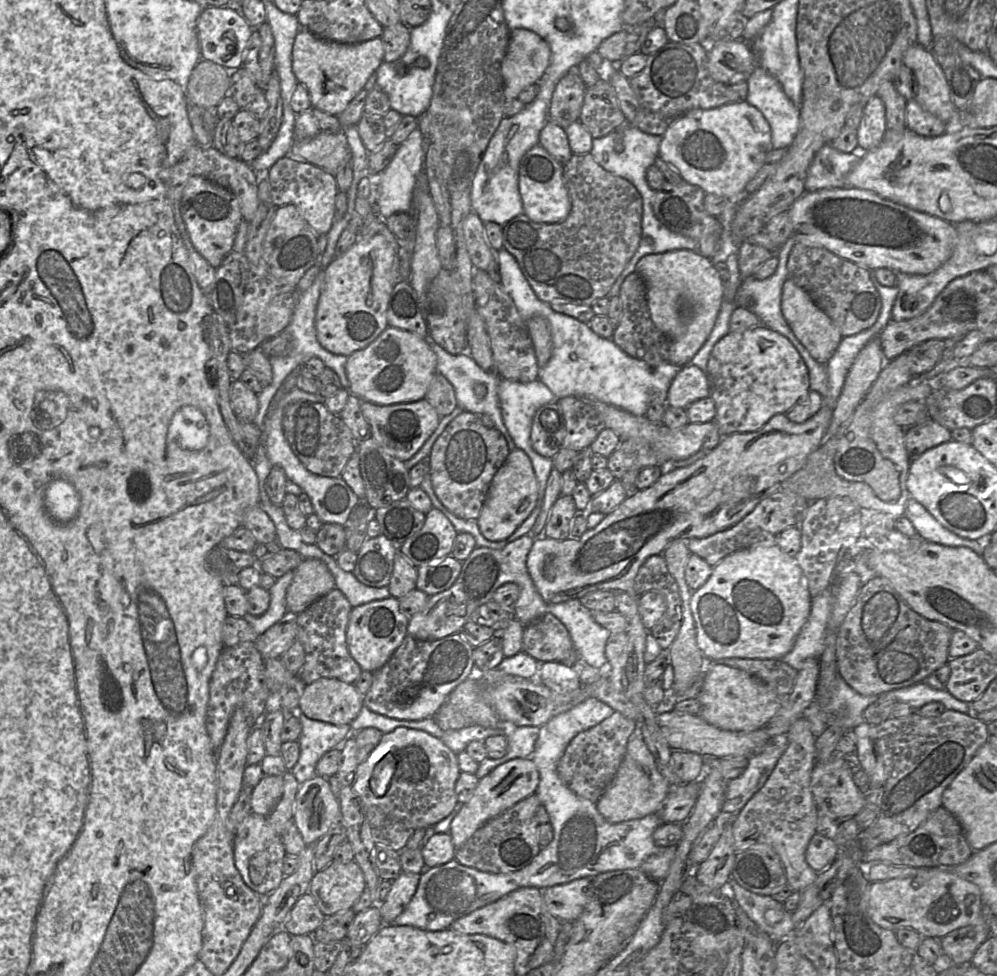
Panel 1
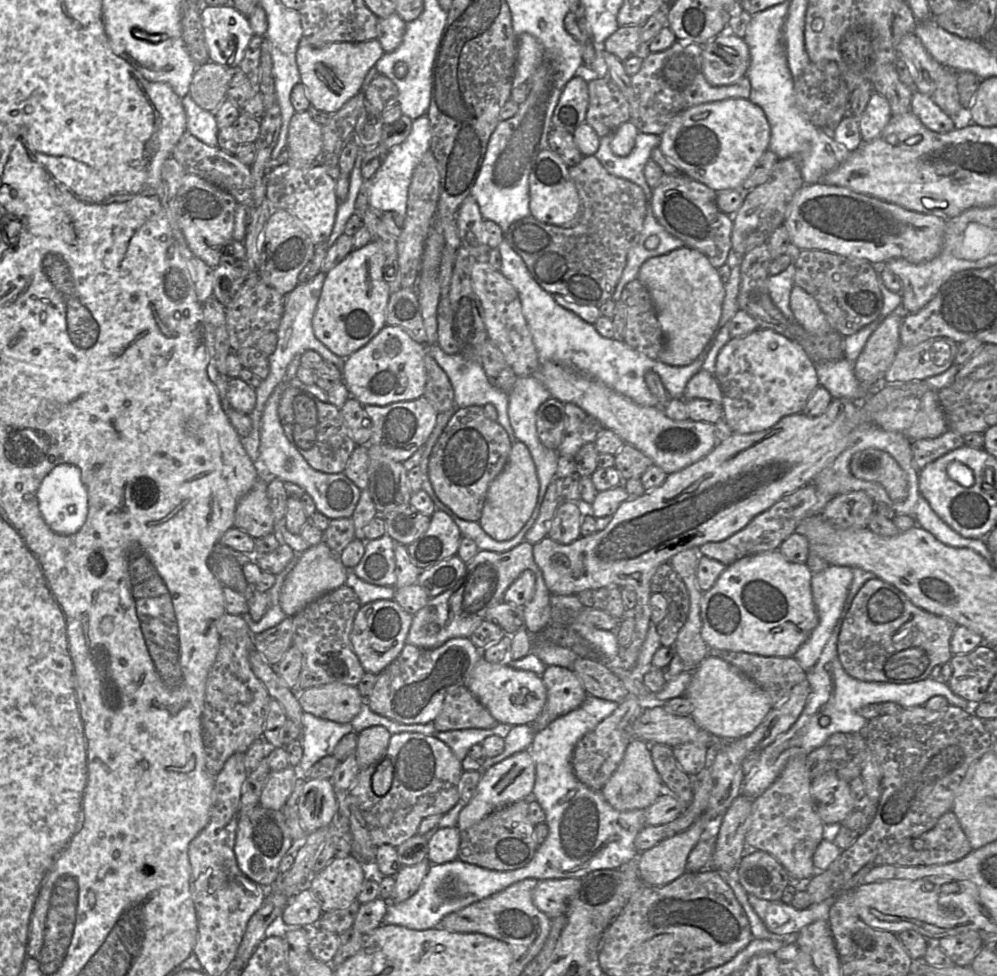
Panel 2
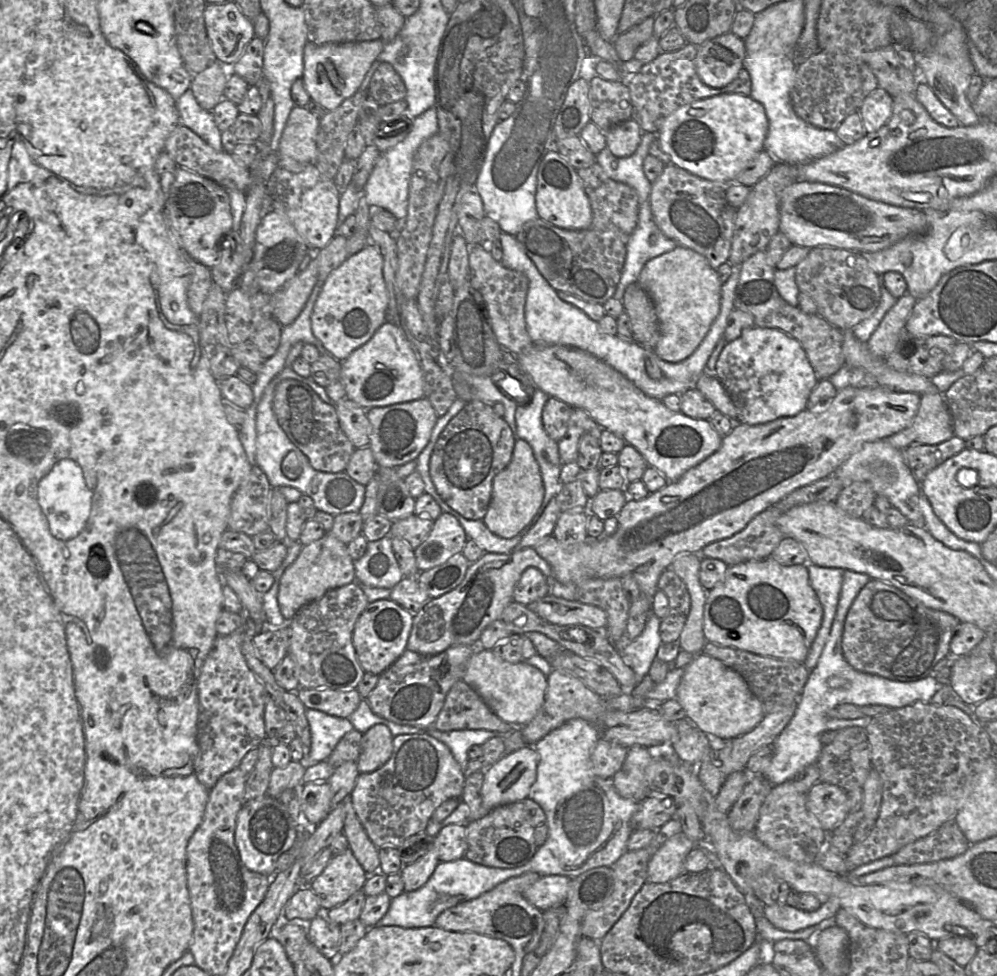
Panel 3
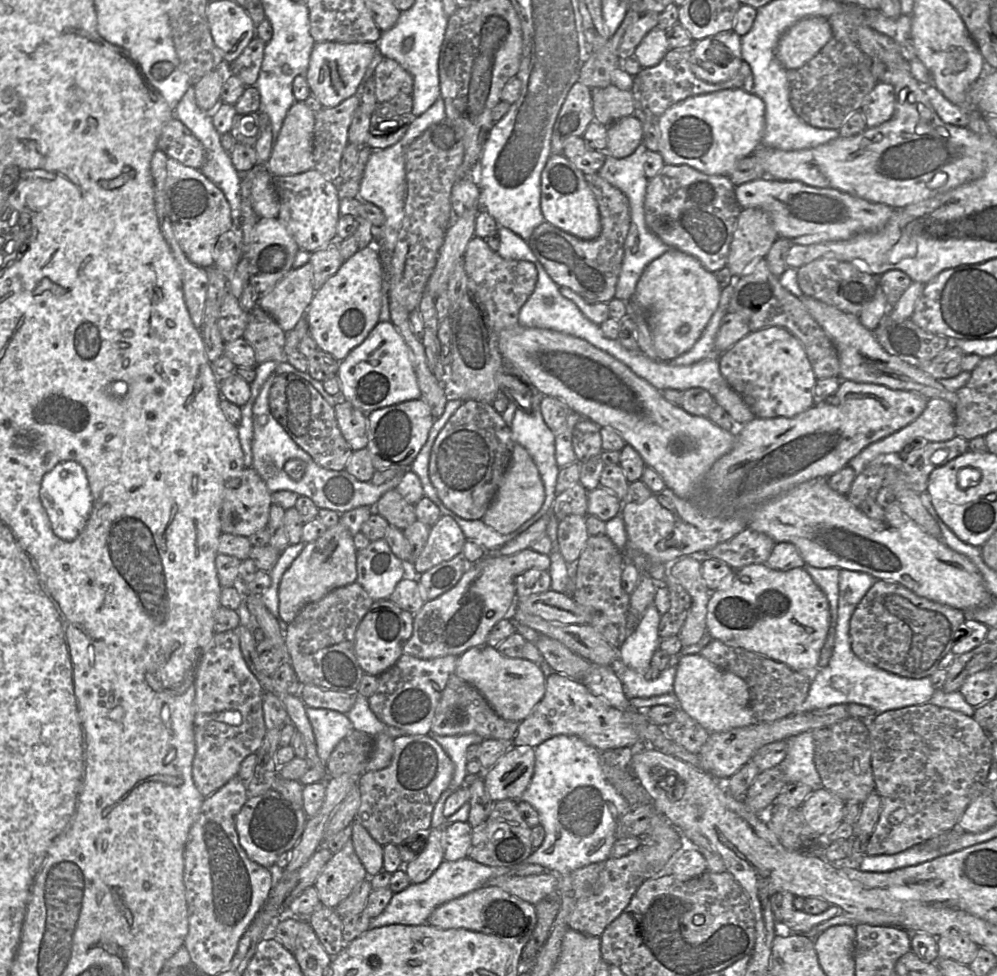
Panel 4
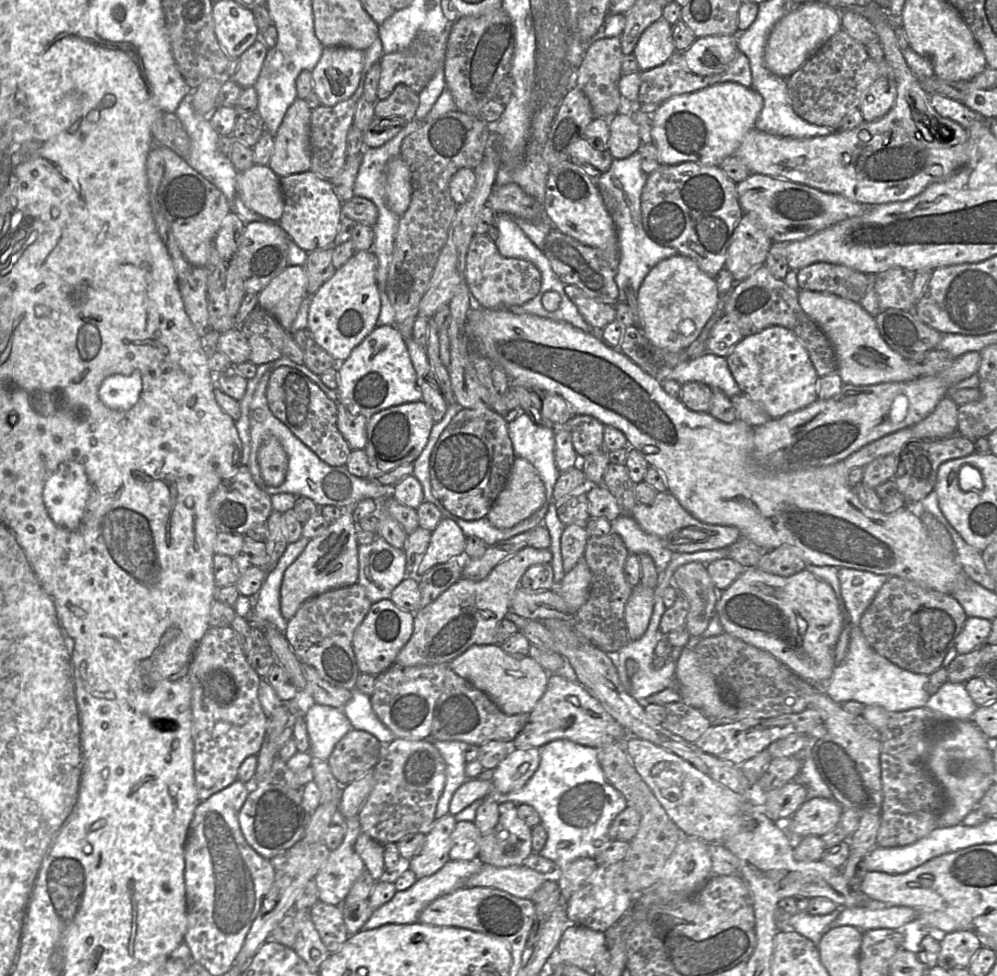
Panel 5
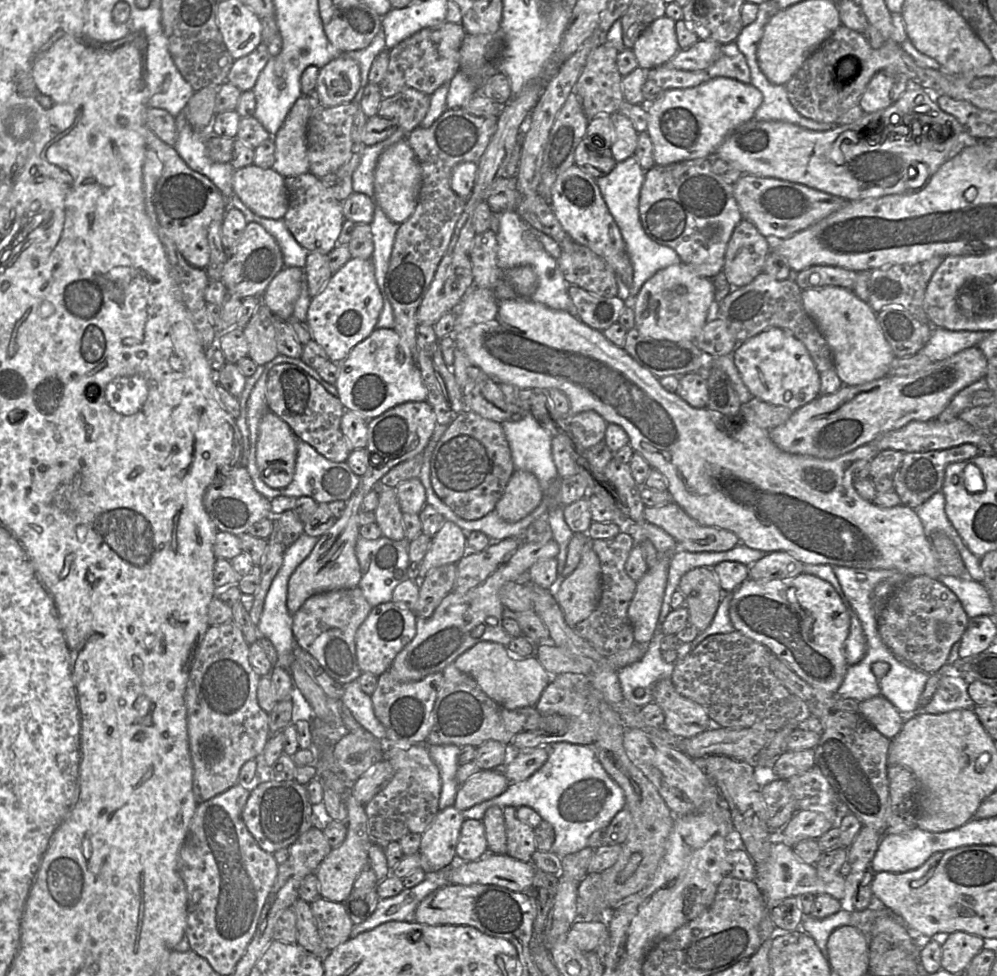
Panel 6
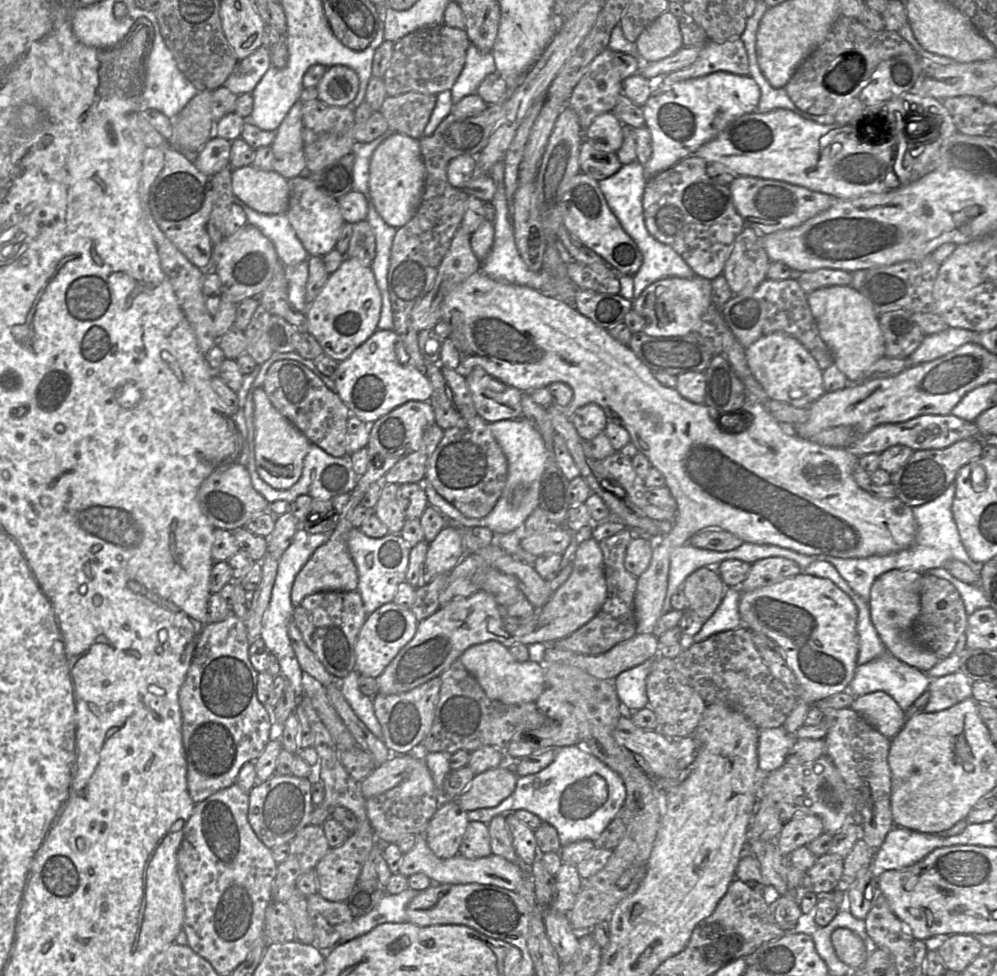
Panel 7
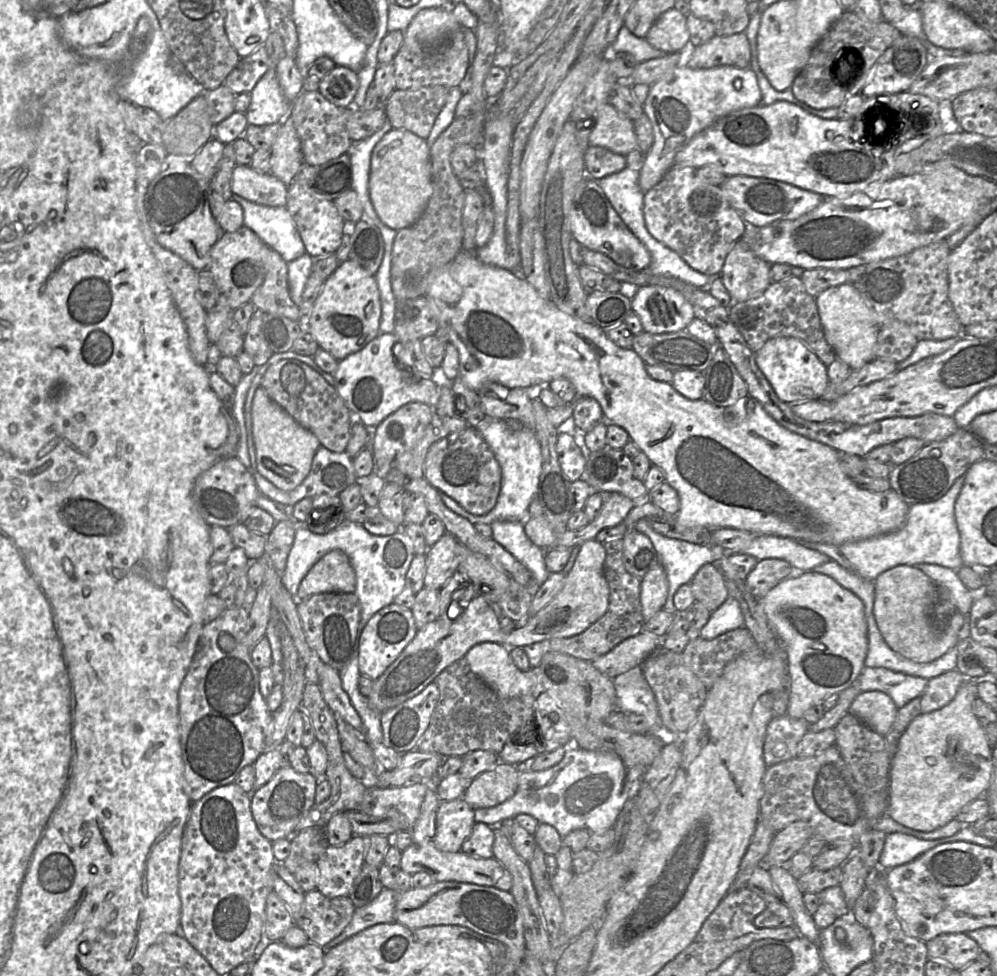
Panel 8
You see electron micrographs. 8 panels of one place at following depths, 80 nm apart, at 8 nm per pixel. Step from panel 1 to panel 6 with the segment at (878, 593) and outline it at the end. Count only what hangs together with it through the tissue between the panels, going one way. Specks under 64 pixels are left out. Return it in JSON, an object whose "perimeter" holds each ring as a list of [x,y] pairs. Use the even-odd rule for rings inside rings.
{"perimeter":[[[926,575],[907,577],[899,584],[878,614],[878,631],[882,641],[901,661],[927,674],[945,665],[952,646],[959,642],[969,617],[958,597],[939,579]]]}

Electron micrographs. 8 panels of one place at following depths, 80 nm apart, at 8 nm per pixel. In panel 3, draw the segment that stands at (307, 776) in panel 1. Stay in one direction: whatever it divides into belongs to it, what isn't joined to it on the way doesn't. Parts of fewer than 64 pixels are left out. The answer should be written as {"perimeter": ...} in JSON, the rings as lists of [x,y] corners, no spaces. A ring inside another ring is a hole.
{"perimeter":[[[306,708],[305,716],[311,734],[306,765],[326,761],[341,738],[354,729],[348,718],[331,716],[318,710]]]}

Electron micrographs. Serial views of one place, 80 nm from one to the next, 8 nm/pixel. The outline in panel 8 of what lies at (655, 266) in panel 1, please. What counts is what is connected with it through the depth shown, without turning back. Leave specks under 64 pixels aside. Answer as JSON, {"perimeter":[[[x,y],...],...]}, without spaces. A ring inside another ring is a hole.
{"perimeter":[[[642,285],[632,299],[644,332],[652,334],[686,329],[695,318],[692,305],[678,290],[663,285]]]}

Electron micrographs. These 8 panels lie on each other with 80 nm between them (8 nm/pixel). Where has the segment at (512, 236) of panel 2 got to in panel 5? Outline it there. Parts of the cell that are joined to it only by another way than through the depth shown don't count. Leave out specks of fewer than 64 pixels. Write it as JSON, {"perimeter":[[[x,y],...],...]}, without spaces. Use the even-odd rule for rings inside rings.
{"perimeter":[[[553,227],[546,235],[542,252],[548,258],[553,271],[564,284],[578,287],[586,296],[598,302],[612,304],[618,302],[618,287],[615,276],[620,263],[620,248],[617,229],[616,244],[606,248],[596,248],[587,246]]]}

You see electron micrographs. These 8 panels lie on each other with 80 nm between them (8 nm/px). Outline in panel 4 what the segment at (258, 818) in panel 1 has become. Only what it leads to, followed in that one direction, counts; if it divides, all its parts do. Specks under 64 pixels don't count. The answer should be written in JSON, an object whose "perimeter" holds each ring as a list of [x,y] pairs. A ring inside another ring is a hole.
{"perimeter":[[[268,789],[260,795],[249,797],[236,816],[239,843],[252,861],[274,870],[279,856],[298,843],[308,818],[303,806],[293,804],[274,789]]]}

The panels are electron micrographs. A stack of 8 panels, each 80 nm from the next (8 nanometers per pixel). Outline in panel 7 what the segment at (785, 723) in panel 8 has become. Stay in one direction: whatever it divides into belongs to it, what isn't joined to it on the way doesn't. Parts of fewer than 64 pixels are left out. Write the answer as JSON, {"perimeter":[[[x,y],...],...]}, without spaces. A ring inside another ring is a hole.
{"perimeter":[[[783,726],[759,731],[758,767],[762,772],[774,771],[785,763],[785,757],[794,746],[796,737]]]}

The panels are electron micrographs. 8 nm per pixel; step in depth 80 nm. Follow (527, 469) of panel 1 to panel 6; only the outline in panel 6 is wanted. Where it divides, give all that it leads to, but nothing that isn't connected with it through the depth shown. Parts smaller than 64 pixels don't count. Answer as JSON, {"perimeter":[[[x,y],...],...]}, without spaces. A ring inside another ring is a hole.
{"perimeter":[[[515,470],[494,510],[503,520],[514,523],[536,509],[542,499],[543,491],[536,476],[525,470]]]}

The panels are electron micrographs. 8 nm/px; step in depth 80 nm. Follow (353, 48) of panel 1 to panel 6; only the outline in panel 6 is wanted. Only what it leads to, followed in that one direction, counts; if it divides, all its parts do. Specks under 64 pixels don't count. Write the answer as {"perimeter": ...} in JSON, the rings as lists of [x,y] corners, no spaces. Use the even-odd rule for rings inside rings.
{"perimeter":[[[341,54],[320,68],[316,91],[325,106],[351,102],[361,83],[360,67],[351,57]]]}

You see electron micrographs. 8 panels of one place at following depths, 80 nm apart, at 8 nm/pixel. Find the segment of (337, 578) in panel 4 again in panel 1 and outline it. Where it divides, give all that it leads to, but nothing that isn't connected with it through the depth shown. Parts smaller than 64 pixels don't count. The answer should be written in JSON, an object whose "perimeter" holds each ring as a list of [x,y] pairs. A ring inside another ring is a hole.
{"perimeter":[[[303,559],[293,572],[293,580],[286,591],[288,612],[300,614],[319,598],[336,589],[332,573],[319,559]]]}

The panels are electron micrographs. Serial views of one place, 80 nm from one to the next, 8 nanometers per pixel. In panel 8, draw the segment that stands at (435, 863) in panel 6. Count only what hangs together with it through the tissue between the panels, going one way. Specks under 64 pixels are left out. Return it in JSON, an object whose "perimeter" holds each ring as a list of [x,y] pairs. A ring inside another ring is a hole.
{"perimeter":[[[441,801],[436,815],[434,844],[443,852],[458,852],[475,824],[474,810],[464,801]]]}

